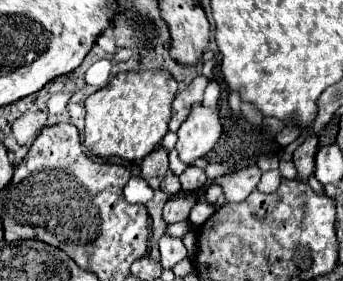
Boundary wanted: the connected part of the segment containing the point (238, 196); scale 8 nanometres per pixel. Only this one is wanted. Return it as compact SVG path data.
M248 166L234 174L220 176L214 182L224 188L226 202L244 202L260 182L260 176L262 176L262 170L258 166Z

